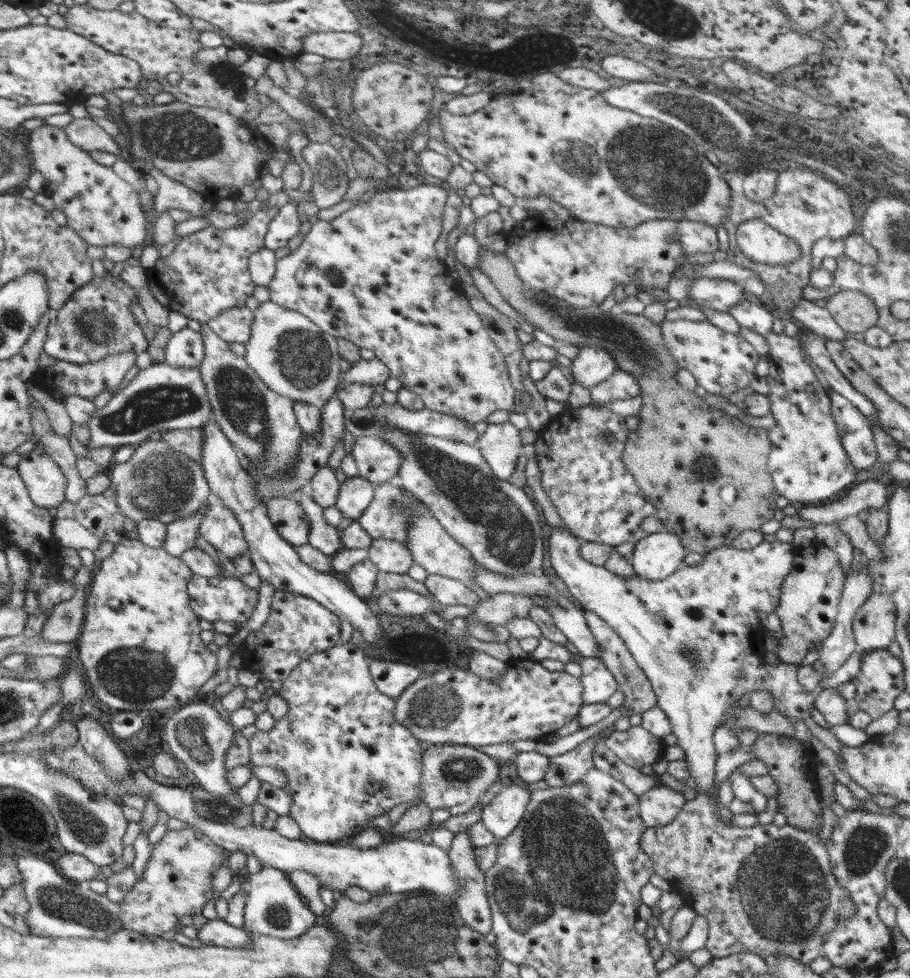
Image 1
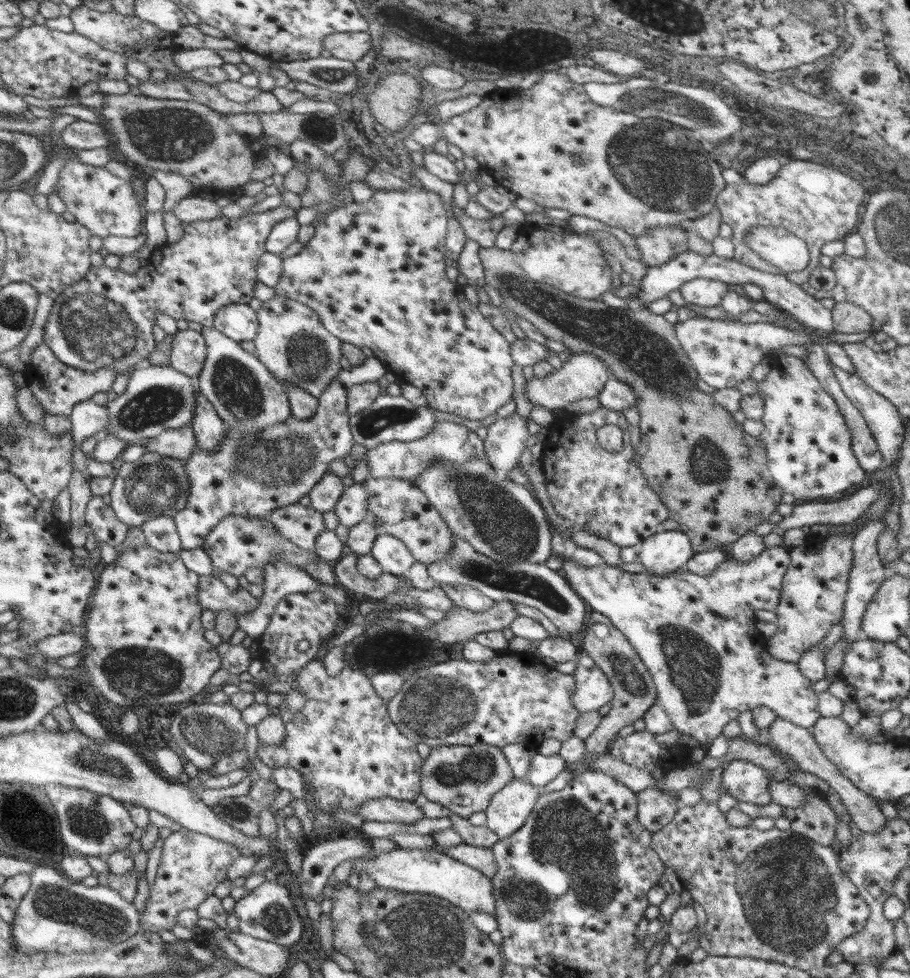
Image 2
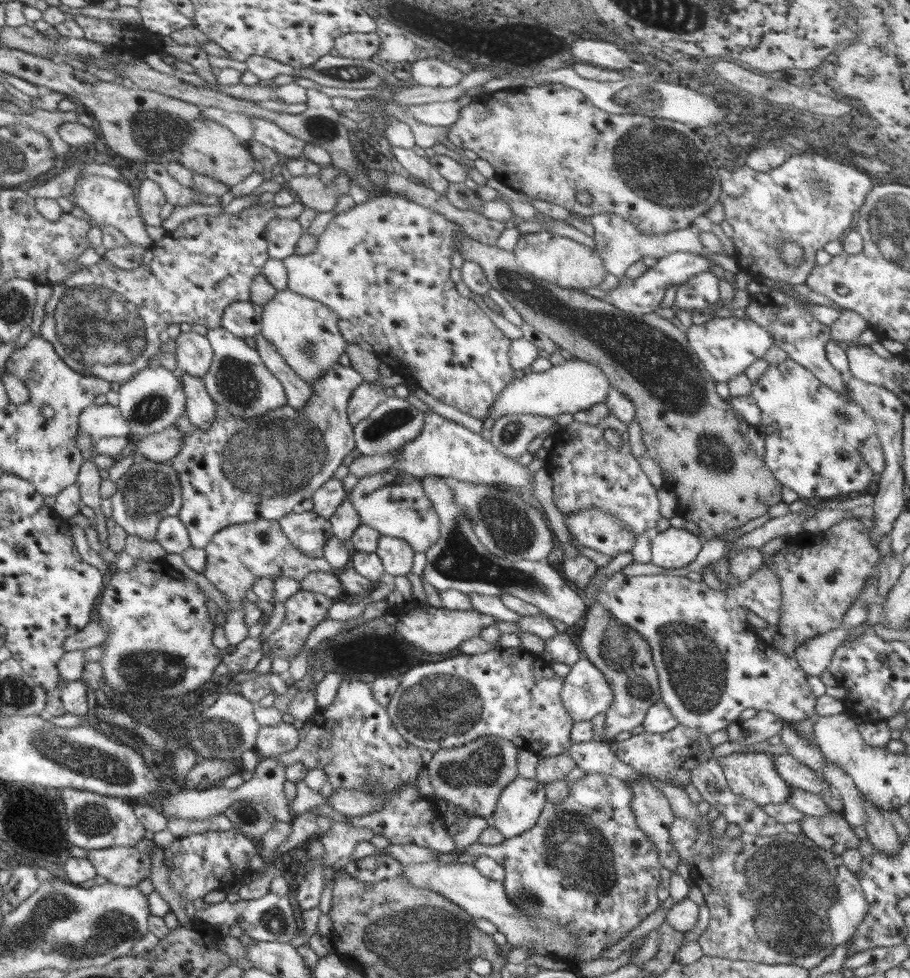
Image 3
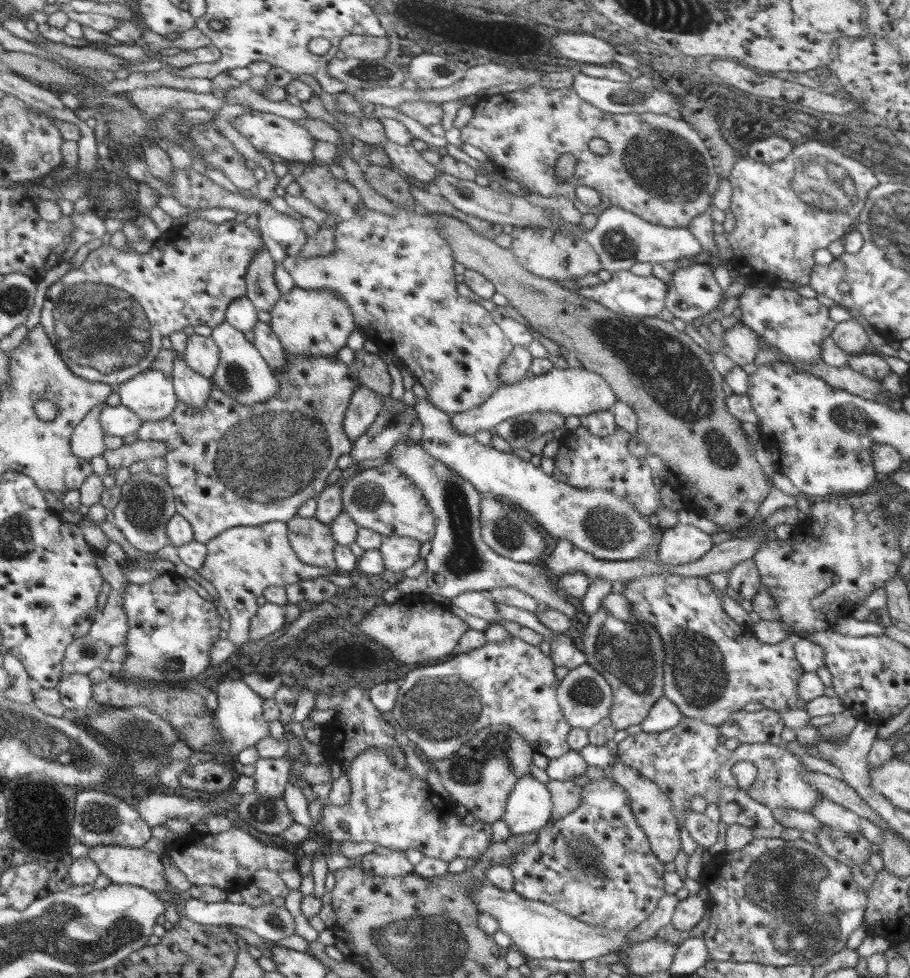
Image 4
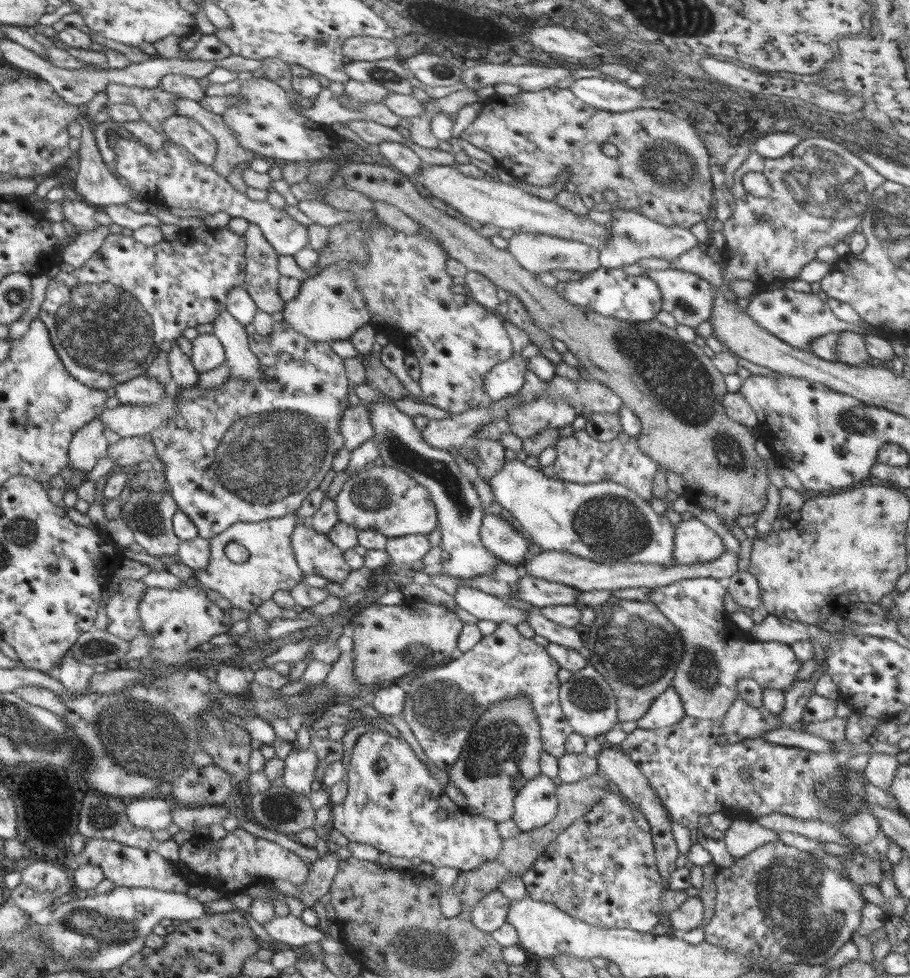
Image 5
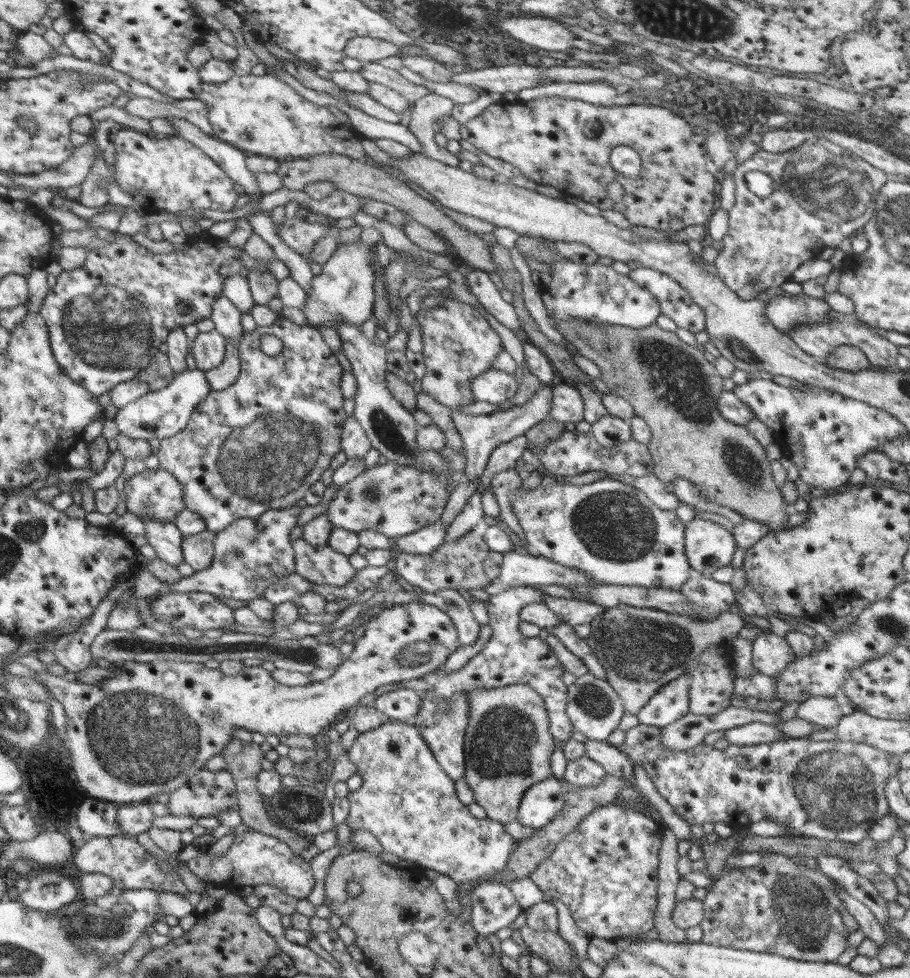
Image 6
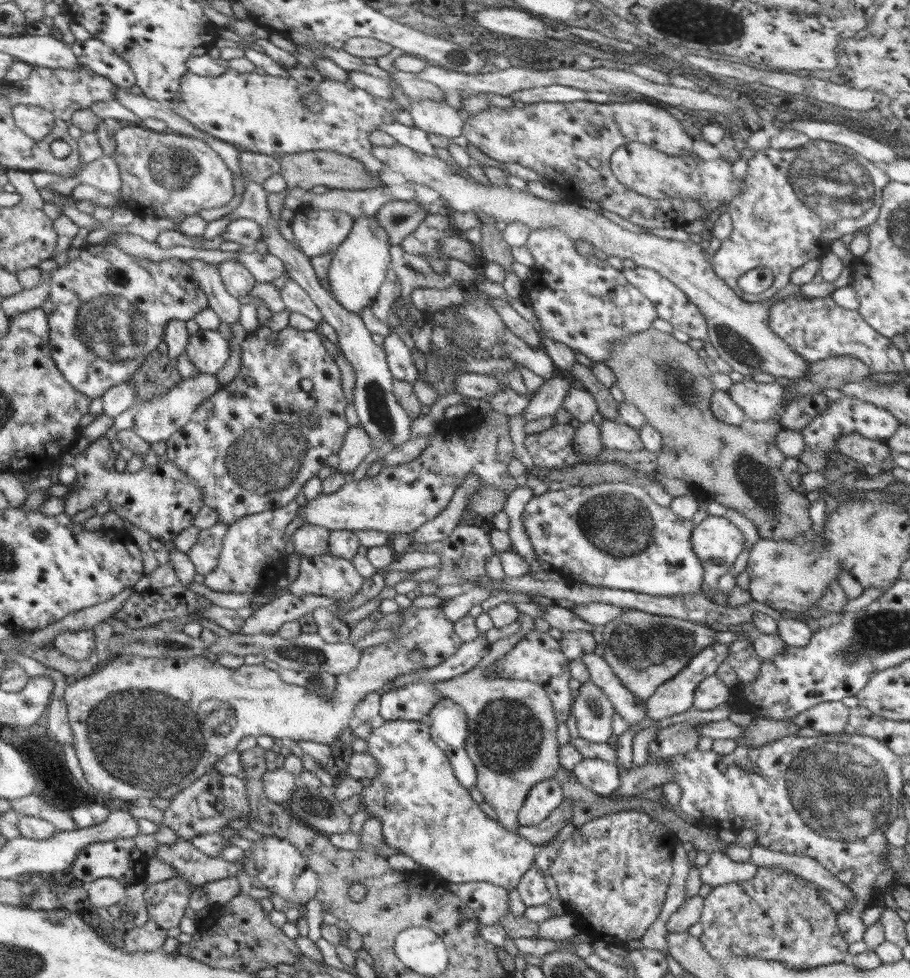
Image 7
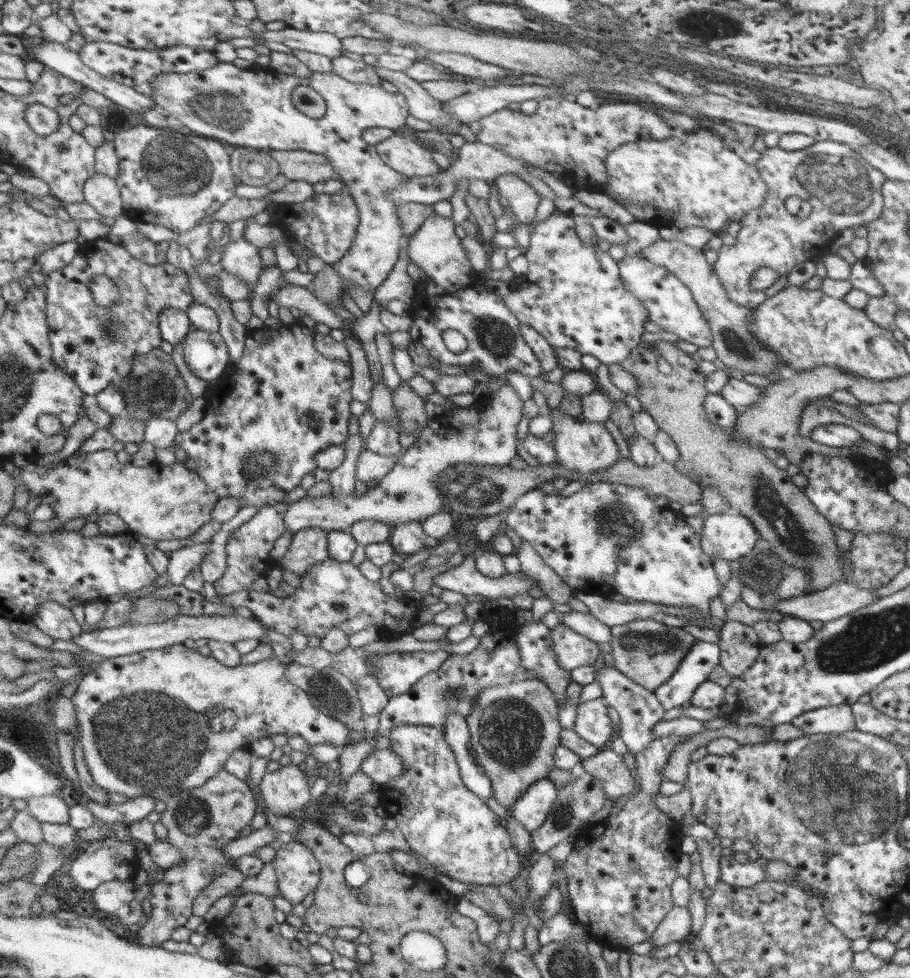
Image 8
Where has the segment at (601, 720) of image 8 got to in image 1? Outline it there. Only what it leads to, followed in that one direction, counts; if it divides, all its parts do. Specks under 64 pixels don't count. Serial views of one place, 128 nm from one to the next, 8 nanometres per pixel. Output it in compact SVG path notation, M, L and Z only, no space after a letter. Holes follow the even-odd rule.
M583 657L580 661L582 675L582 700L584 705L607 701L618 688L618 683L608 667L596 657Z

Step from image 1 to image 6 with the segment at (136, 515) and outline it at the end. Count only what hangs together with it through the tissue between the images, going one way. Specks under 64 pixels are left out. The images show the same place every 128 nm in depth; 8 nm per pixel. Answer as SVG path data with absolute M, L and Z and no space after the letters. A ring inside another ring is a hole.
M143 516L140 520L144 524L144 538L154 548L158 558L172 566L184 562L183 536L173 522L149 518L149 516Z

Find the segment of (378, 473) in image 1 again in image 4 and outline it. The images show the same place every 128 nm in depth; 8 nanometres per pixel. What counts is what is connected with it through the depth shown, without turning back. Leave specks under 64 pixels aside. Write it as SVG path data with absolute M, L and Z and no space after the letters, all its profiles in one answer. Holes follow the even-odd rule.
M417 398L414 409L418 412L418 418L422 422L422 448L438 462L442 462L446 468L456 472L458 476L468 480L476 490L490 492L495 496L503 496L512 504L525 509L534 519L551 535L556 542L558 539L570 540L576 548L594 555L594 558L606 561L631 561L650 551L652 546L660 541L662 529L660 526L651 526L645 517L642 517L635 509L624 500L622 496L616 496L610 490L578 490L570 484L558 482L554 477L542 471L541 467L535 467L532 463L514 455L512 452L497 450L492 445L485 446L476 441L474 435L460 433L454 429L450 414L436 408L428 399Z

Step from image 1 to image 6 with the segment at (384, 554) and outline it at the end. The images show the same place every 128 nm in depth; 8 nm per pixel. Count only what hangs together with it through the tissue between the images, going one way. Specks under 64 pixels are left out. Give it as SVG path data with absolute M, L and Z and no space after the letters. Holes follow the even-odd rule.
M437 521L426 526L426 528L420 528L416 532L394 538L393 547L400 552L406 552L406 554L432 554L444 543L446 529L448 529L448 526Z

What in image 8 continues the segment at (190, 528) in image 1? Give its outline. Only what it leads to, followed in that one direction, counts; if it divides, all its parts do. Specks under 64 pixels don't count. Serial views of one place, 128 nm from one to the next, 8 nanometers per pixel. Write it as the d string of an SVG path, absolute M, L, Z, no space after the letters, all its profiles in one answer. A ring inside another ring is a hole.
M292 322L294 330L278 329L272 332L272 344L266 342L262 344L260 340L252 340L252 338L245 339L244 352L240 358L240 362L231 366L232 372L221 380L218 388L216 388L211 396L206 397L206 404L203 410L203 418L194 424L189 430L178 431L174 439L174 446L181 448L186 458L190 458L196 464L196 474L206 484L208 488L216 494L216 498L224 500L224 498L236 498L240 502L240 509L249 508L249 506L257 506L258 509L265 506L272 506L278 503L285 504L288 494L301 484L304 475L313 473L317 468L315 456L320 450L326 450L328 446L340 446L348 440L348 419L351 416L350 402L352 402L351 375L352 369L350 360L348 363L341 362L341 360L332 360L332 358L325 357L322 353L314 347L314 330L298 322Z

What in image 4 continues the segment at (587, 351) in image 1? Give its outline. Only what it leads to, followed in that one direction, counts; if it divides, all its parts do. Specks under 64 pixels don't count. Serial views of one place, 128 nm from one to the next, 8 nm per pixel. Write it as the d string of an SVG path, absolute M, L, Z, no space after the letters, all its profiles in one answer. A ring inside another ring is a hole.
M553 368L547 374L525 377L515 384L496 389L496 392L480 404L478 408L450 414L454 429L466 435L474 435L477 430L491 430L498 423L528 412L556 412L562 416L582 416L599 410L610 410L617 396L606 380L594 372L581 368Z

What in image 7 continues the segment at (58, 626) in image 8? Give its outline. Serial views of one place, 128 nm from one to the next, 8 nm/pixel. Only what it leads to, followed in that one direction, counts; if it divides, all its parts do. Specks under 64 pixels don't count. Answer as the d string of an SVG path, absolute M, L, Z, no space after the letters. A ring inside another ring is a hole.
M66 630L54 638L54 648L58 648L62 654L80 662L87 660L95 649L95 630Z

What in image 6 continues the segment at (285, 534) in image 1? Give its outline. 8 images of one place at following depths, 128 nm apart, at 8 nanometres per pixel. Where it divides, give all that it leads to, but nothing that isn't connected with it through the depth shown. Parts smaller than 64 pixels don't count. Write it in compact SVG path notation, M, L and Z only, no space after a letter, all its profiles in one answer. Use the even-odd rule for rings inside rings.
M304 537L292 541L296 574L316 585L344 586L356 575L348 557L330 545L312 545Z

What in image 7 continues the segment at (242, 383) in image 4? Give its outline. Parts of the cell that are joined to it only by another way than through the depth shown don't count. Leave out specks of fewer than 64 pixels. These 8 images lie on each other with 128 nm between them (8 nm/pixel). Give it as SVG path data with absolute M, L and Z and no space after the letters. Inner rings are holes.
M197 259L188 262L195 271L201 291L207 296L208 307L218 316L220 322L230 327L239 322L240 308L243 305L226 291L216 266Z

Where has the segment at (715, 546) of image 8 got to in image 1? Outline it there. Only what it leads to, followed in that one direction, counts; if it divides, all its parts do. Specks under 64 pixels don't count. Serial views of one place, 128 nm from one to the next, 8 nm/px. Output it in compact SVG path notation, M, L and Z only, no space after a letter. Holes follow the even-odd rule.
M662 530L646 534L635 544L631 565L640 578L662 580L678 569L686 554L680 538Z

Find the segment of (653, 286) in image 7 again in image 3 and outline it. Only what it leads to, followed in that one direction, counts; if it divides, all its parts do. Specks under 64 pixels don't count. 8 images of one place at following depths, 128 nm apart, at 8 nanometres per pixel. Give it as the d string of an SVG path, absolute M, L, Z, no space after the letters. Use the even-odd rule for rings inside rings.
M711 272L696 274L676 288L674 310L702 311L719 301L719 280Z

